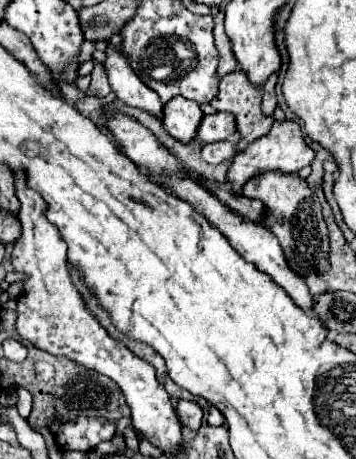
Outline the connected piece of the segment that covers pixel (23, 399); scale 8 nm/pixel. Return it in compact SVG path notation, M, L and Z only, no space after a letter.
M19 388L17 394L20 396L20 400L18 400L18 404L16 404L18 414L20 414L22 418L28 418L30 408L32 408L32 396L30 396L30 392L26 392L24 388Z

